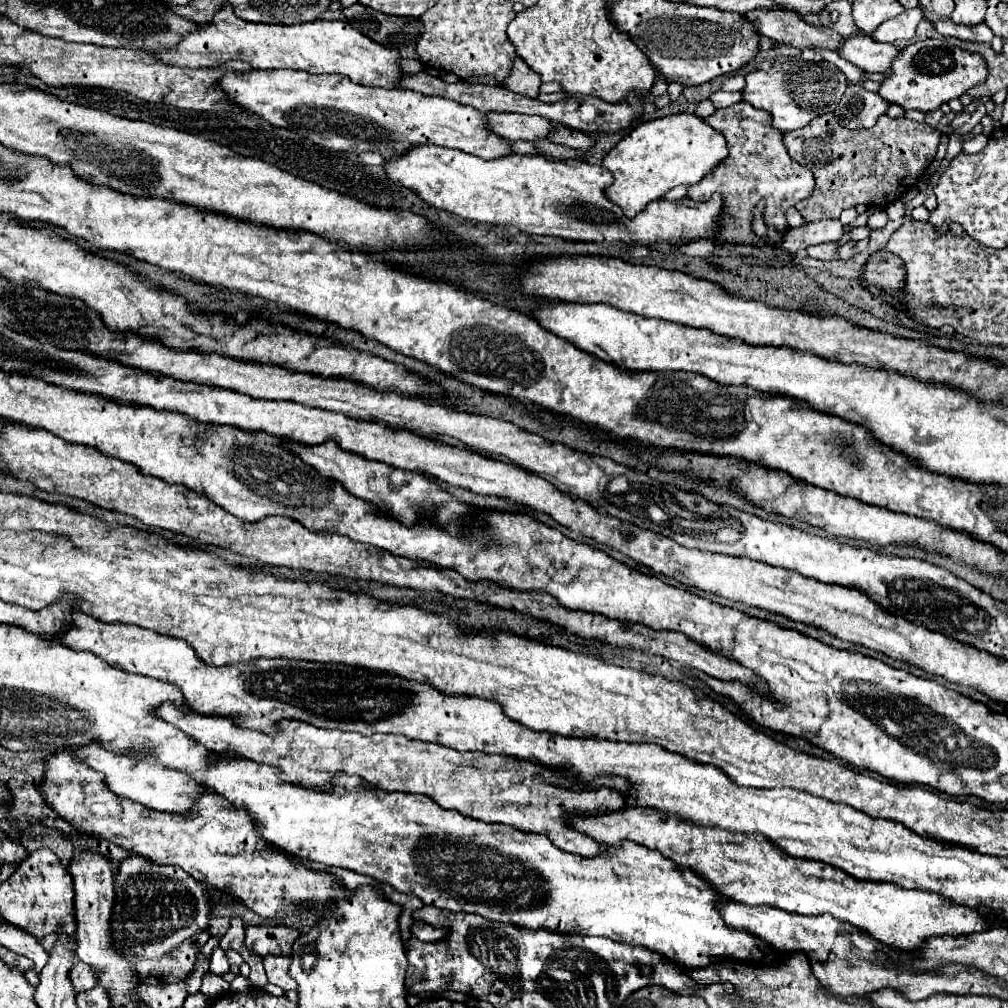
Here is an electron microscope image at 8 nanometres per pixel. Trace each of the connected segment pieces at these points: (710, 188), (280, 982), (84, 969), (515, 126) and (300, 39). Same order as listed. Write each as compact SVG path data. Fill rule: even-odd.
M737 102L729 108L715 110L711 116L705 118L717 132L721 132L727 140L729 156L713 168L711 174L707 174L701 182L687 188L687 198L695 202L709 200L713 192L719 192L723 198L723 212L717 222L717 242L719 244L745 244L753 248L763 248L765 240L753 236L753 210L757 208L759 200L765 200L765 224L771 230L785 232L787 208L793 208L801 198L811 196L815 188L813 174L809 168L797 164L791 160L791 156L785 152L781 132L777 132L769 124L769 112L757 110L747 102Z
M265 956L263 964L265 964L265 972L271 984L281 986L285 992L297 990L297 982L289 974L289 966L291 966L289 956Z
M85 962L75 964L73 970L71 970L71 982L73 982L73 988L75 988L77 994L93 990L99 984L97 968L91 966L91 964L85 964Z
M487 112L487 122L491 132L497 132L507 140L537 140L553 130L553 124L541 116L511 112Z
M223 4L215 12L213 22L197 26L197 30L185 34L177 46L155 50L153 56L163 64L191 68L219 66L221 62L241 58L255 70L291 68L309 74L343 74L351 82L385 88L393 88L403 74L395 50L369 40L347 22L313 20L303 24L253 24L237 18L229 4Z

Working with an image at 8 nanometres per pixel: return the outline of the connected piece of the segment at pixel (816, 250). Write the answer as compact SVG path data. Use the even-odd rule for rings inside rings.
M819 244L819 246L809 246L805 252L807 256L817 260L835 260L837 258L835 250L837 250L837 244Z

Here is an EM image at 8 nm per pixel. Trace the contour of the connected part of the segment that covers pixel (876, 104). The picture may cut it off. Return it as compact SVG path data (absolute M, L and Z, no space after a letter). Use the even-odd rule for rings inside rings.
M847 86L843 98L835 108L835 120L849 130L873 128L877 118L887 112L885 100L877 92L867 92L861 86Z

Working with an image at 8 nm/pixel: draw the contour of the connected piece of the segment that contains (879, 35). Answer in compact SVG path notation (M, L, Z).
M911 8L899 14L897 18L885 20L873 34L877 42L897 42L897 40L911 40L915 36L917 24L923 20L921 8Z

